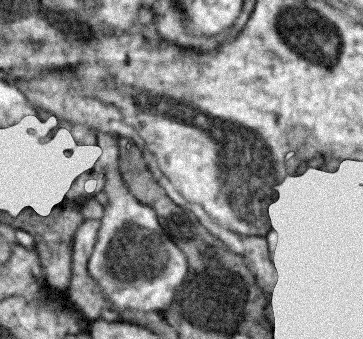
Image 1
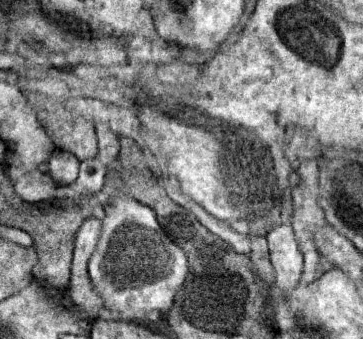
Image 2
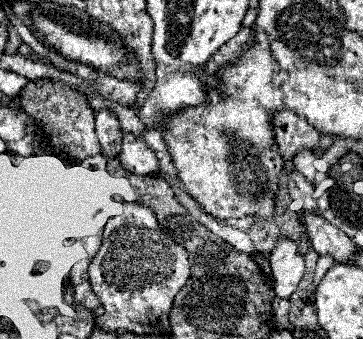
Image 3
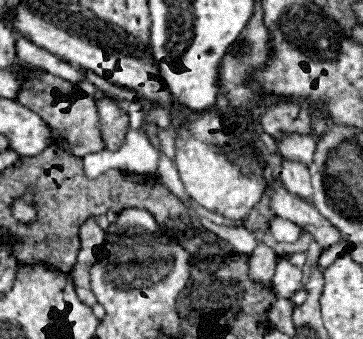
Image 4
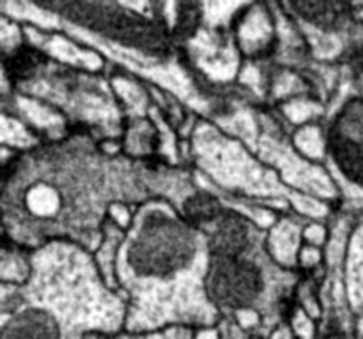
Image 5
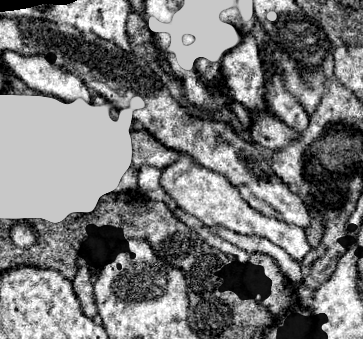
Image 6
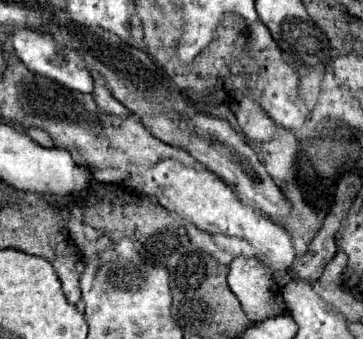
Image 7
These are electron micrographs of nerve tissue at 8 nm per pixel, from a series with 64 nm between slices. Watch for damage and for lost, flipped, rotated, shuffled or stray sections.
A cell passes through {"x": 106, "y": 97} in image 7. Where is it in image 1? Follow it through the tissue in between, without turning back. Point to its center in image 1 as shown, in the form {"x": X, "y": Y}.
{"x": 135, "y": 263}

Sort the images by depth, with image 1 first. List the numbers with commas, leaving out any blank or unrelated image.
1, 2, 3, 4, 5, 6, 7

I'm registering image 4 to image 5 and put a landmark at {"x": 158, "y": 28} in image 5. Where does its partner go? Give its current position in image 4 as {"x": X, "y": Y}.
{"x": 149, "y": 46}

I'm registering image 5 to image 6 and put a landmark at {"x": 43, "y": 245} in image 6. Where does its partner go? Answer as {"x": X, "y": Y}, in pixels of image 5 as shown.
{"x": 64, "y": 215}

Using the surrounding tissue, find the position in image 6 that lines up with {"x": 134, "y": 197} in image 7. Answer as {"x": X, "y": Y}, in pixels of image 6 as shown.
{"x": 143, "y": 204}

